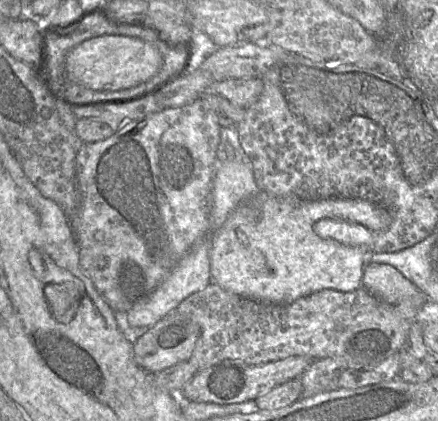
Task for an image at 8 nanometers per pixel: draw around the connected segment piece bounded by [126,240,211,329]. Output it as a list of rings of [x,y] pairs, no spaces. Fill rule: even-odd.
[[[200,240],[176,265],[168,278],[158,286],[150,297],[127,312],[127,321],[132,327],[150,328],[173,311],[192,294],[202,291],[211,283],[210,241]]]

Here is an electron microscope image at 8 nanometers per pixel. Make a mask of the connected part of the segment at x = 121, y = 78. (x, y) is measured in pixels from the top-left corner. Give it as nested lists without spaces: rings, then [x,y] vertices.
[[[103,35],[88,39],[72,49],[65,62],[68,76],[93,91],[137,87],[155,77],[161,66],[161,54],[155,46],[125,35]]]

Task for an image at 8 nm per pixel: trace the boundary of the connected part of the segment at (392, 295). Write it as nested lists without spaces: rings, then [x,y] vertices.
[[[369,262],[364,270],[362,287],[380,300],[396,306],[419,291],[403,274],[389,264]]]

